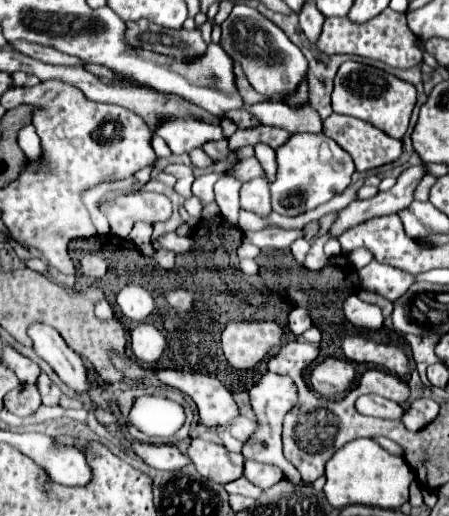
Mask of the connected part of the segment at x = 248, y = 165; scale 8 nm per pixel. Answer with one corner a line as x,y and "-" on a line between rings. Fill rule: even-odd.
256,156
246,158
246,160
240,160
238,164
234,164
234,166
230,168
230,172
232,172
232,176
238,178
240,182
248,182
248,180
252,180
252,178
266,176
266,174
262,174
262,166
260,166
260,162
256,160

